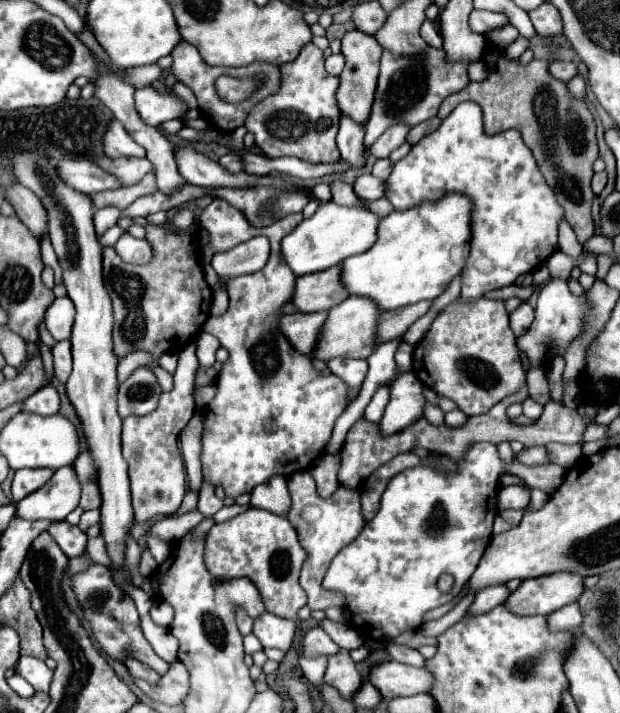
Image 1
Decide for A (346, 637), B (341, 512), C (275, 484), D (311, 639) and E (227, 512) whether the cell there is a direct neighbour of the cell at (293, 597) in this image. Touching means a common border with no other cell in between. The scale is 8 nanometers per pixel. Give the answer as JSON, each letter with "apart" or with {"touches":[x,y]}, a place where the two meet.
{"A":"apart","B":{"touches":[303,561]},"C":{"touches":[270,511]},"D":"apart","E":{"touches":[235,515]}}

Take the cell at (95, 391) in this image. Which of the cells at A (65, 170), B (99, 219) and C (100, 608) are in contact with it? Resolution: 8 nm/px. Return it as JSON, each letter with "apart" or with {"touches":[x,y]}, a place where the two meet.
{"A":{"touches":[66,184]},"B":{"touches":[93,225]},"C":{"touches":[114,579]}}

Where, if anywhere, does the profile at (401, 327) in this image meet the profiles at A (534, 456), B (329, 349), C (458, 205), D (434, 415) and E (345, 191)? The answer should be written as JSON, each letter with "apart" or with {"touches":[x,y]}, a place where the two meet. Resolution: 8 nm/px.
{"A":"apart","B":{"touches":[377,327]},"C":{"touches":[407,305]},"D":"apart","E":"apart"}

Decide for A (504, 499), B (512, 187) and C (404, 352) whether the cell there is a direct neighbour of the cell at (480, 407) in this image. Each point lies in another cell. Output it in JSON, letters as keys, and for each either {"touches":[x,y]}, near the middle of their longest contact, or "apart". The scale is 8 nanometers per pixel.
{"A":"apart","B":{"touches":[469,302]},"C":{"touches":[412,358]}}

